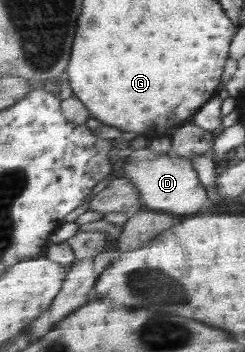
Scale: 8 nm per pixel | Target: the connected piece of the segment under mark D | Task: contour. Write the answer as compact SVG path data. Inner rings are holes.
M149 147L128 155L124 172L125 177L138 185L142 193L141 206L148 209L177 215L193 215L200 214L203 205L211 201L207 186L201 181L191 158L176 156L173 153L164 155Z

